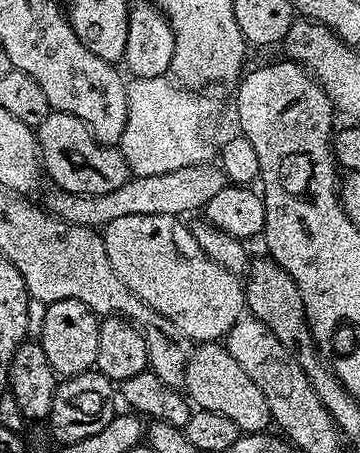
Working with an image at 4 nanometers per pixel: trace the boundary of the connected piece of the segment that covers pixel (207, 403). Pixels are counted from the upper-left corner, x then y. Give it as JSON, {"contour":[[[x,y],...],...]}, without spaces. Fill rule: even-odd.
{"contour":[[[203,342],[189,351],[184,372],[184,393],[197,409],[228,416],[242,434],[260,434],[271,429],[272,419],[264,392],[256,388],[252,376],[248,376],[248,372],[244,372],[244,368],[240,368],[240,364],[236,364],[227,352],[225,345],[218,342]]]}

